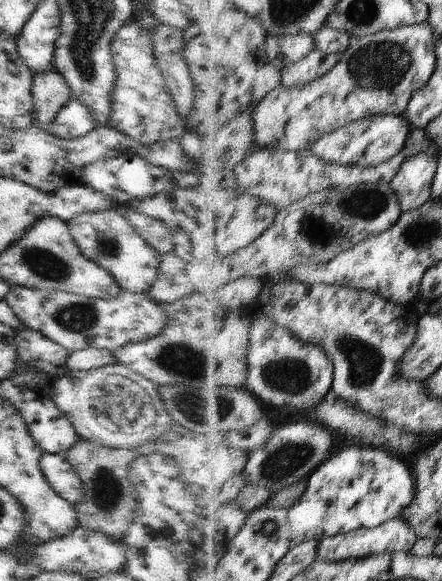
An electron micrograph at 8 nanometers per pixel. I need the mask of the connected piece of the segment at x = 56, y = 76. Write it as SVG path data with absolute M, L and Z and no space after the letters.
M56 69L34 74L32 86L34 115L30 119L32 125L46 126L54 121L58 111L68 103L71 91L68 82Z

